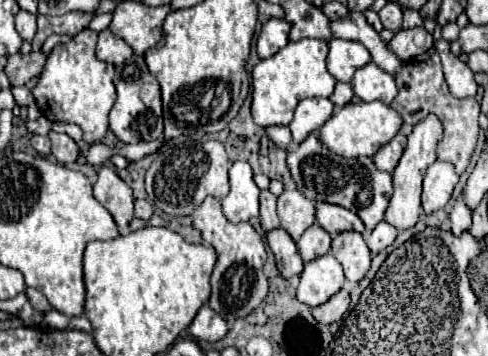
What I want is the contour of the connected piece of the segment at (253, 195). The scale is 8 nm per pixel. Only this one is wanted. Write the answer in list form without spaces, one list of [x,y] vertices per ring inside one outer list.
[[[237,160],[229,170],[231,192],[221,200],[223,214],[229,222],[243,222],[259,216],[259,188],[247,162]]]

